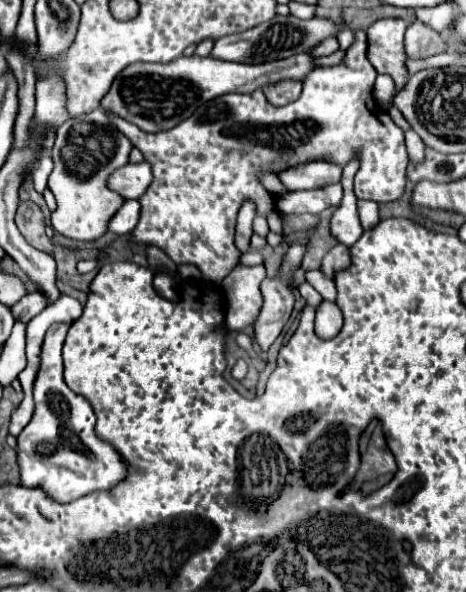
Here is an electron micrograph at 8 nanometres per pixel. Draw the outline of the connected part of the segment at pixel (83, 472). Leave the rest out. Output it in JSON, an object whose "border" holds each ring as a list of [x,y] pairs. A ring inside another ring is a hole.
{"border":[[[53,324],[47,330],[41,348],[41,368],[35,378],[33,398],[35,412],[31,422],[17,436],[17,462],[21,468],[21,484],[51,492],[57,502],[71,502],[95,490],[109,490],[125,478],[125,464],[115,448],[95,436],[95,414],[91,404],[77,396],[63,380],[61,348],[69,324]]]}

